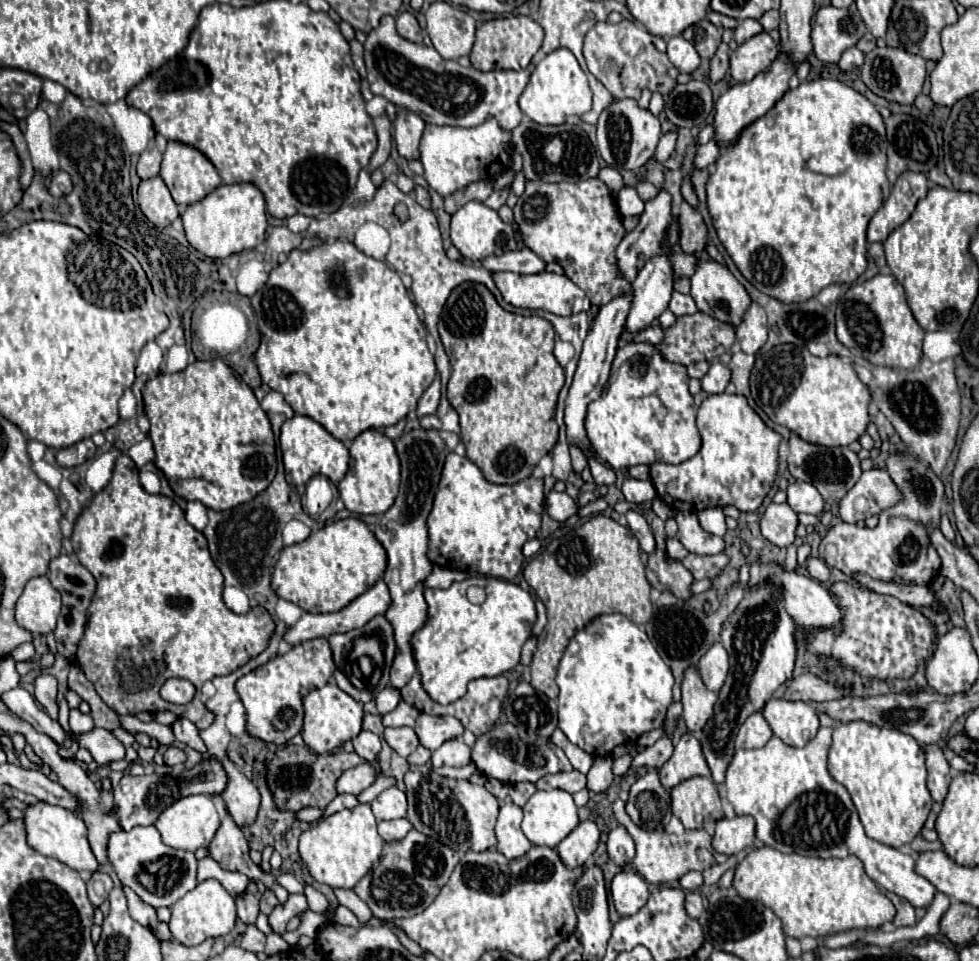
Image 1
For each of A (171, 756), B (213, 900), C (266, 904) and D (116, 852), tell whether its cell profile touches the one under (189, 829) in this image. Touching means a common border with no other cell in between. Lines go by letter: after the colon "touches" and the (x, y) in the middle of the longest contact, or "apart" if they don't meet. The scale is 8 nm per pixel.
A: apart
B: apart
C: apart
D: touches (170, 845)

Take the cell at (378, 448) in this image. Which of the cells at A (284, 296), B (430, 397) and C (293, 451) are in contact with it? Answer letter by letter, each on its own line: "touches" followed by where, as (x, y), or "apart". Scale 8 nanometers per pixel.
A: touches (364, 431)
B: apart
C: touches (348, 465)

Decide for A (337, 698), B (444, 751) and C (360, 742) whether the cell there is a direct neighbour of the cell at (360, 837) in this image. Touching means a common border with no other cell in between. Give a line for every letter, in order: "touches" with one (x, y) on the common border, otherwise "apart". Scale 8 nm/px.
A: apart
B: apart
C: apart

